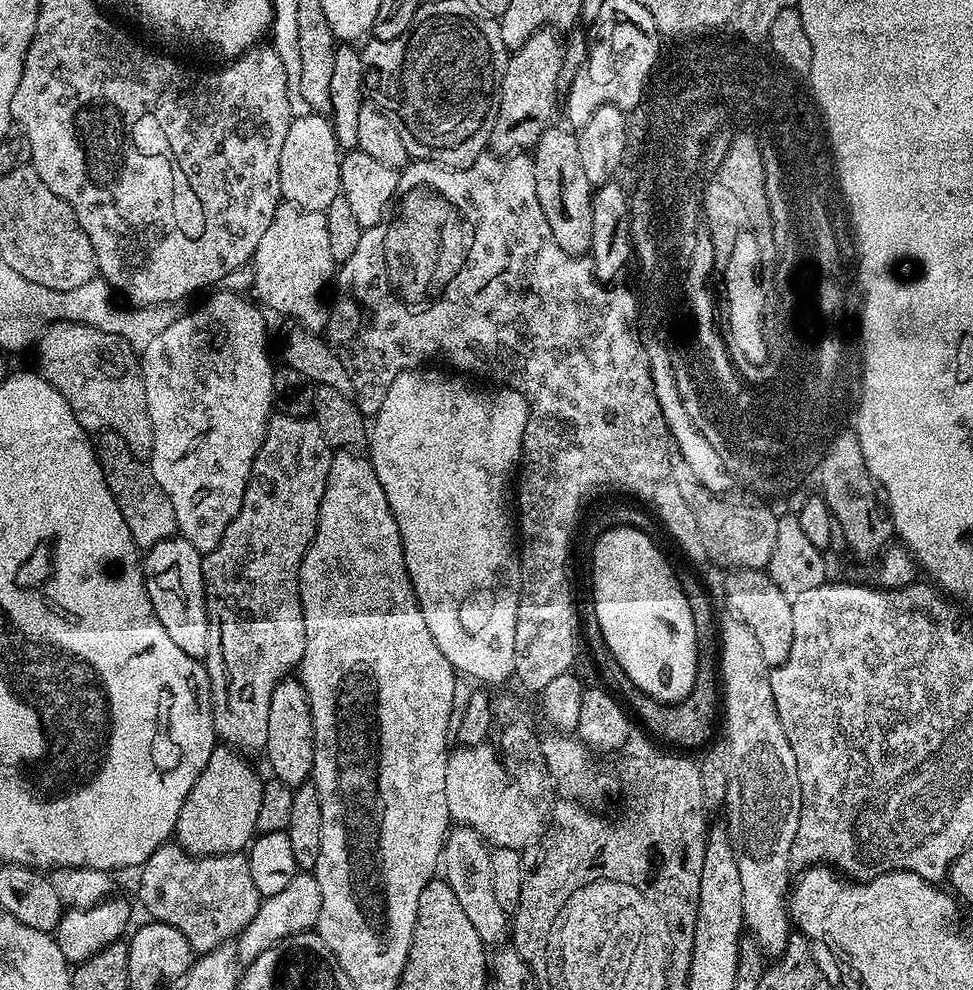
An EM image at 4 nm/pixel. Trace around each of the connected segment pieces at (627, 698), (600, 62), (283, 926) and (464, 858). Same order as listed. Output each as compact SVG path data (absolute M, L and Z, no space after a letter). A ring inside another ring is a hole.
M680 576L682 590L688 595L688 601L694 614L694 630L696 631L696 649L698 650L698 666L696 668L696 681L690 694L676 704L659 704L624 676L622 666L610 654L610 650L601 647L600 651L600 676L605 685L613 693L622 697L623 703L630 709L631 715L644 723L644 728L652 736L665 740L668 744L677 744L677 749L692 750L688 748L703 749L713 739L712 727L718 724L718 709L722 704L722 688L718 683L718 620L712 617L712 604L704 593L704 588L692 576Z
M604 8L598 10L598 18L594 18L590 22L586 35L588 38L588 61L584 63L580 69L578 78L574 78L572 87L576 89L576 100L572 100L572 116L567 119L567 123L573 129L579 130L586 126L586 122L590 122L590 118L602 106L613 104L625 110L631 110L638 106L638 93L643 88L647 88L648 81L652 78L658 61L662 56L662 48L645 47L644 40L652 40L652 36L644 36L644 28L648 28L648 24L644 24L644 20L632 20L632 24L612 24L612 28L620 28L620 36L612 36L612 32L604 32ZM624 40L632 40L632 48L636 48L637 53L633 53L631 58L627 60L623 66L616 59L614 47L612 44L624 44Z
M297 874L294 882L286 886L286 890L261 899L258 914L254 914L252 921L244 927L235 945L239 963L244 966L250 965L254 962L254 958L258 958L258 954L262 954L262 950L270 950L270 946L285 940L287 936L315 929L321 910L322 890L318 890L315 875Z
M456 826L449 831L444 838L444 850L442 853L442 878L454 890L454 895L458 897L458 902L470 918L470 923L474 925L474 930L478 930L478 938L486 946L496 946L500 940L509 935L510 916L494 902L494 886L490 875L490 848L473 828Z

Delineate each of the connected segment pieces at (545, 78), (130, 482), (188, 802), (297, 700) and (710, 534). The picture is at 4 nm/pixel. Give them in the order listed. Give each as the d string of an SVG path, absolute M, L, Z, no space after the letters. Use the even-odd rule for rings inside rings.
M552 30L536 32L523 46L515 49L509 55L508 65L500 83L500 100L496 104L494 126L488 139L491 151L495 155L515 156L525 150L535 149L536 143L542 138L542 134L553 123L552 111L555 110L556 99L558 99L556 83L558 82L558 70L562 70L564 46L559 35L556 37L554 33L548 31Z
M113 432L99 433L95 437L94 447L96 461L104 471L106 486L110 486L110 494L114 494L118 510L122 510L126 526L130 526L130 534L137 549L153 548L158 546L158 542L177 535L178 518L174 518L174 506L170 503L170 498L166 498L166 490L158 486L158 478L154 478L151 463L137 458L130 450L130 446L126 446L126 442Z
M218 746L210 754L202 774L198 774L190 794L182 802L174 833L175 843L185 848L190 856L243 853L251 845L257 835L264 780L248 760L251 759L247 755L227 746Z
M299 679L283 680L270 700L270 730L263 755L268 756L271 775L293 790L309 783L314 766L314 726L308 705L308 695Z
M673 451L670 458L670 483L678 486L682 498L686 498L694 519L698 522L698 530L702 530L702 546L706 546L706 554L711 563L721 564L724 570L735 570L737 568L754 568L757 570L767 569L771 554L774 553L775 538L778 531L777 513L772 513L764 504L756 508L733 508L728 504L721 504L720 501L709 499L707 492L704 492L703 485L694 476L693 470L686 462L686 458L680 451Z

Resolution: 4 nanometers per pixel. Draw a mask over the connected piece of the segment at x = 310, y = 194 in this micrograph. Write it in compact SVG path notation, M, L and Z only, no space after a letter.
M308 114L305 120L293 119L286 142L282 142L280 155L280 194L287 203L305 208L308 212L323 212L334 202L334 198L341 195L340 190L340 162L342 149L334 138L334 130L329 119L316 114Z

